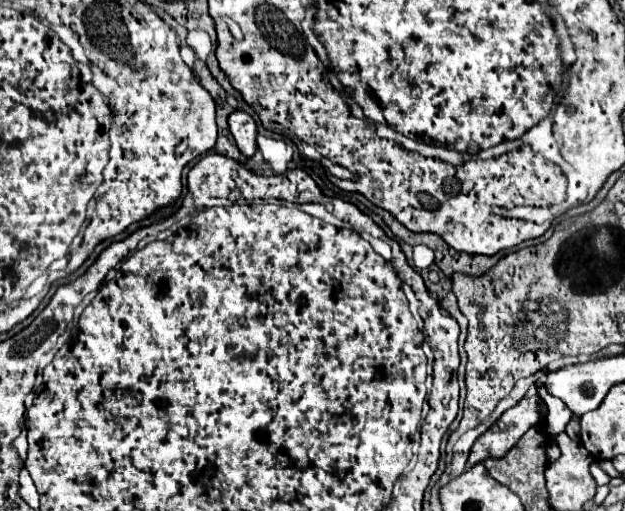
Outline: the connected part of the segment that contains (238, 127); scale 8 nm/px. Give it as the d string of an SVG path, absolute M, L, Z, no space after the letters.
M233 111L229 115L229 129L237 141L237 147L243 155L251 157L255 151L257 151L257 143L255 143L255 137L257 137L257 127L255 127L255 121L249 113L245 111Z

